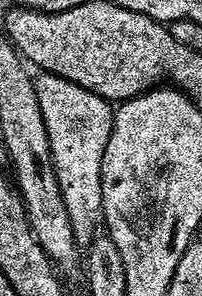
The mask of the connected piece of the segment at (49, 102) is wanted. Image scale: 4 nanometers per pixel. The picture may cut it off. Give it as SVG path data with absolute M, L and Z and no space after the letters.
M39 73L33 79L33 84L42 120L46 125L59 192L70 217L71 229L74 230L77 243L89 243L103 219L101 164L112 129L113 107L100 95L52 73Z

